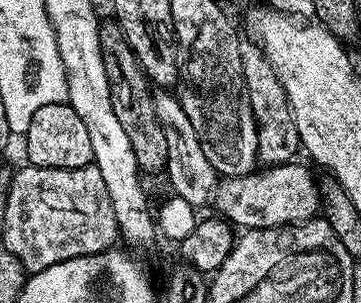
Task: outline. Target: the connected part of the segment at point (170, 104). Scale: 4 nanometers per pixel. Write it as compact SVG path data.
M157 89L154 93L154 112L158 112L162 132L166 132L166 175L168 174L168 182L172 185L171 193L182 197L195 208L209 205L212 202L212 193L216 190L218 175L210 160L206 160L206 152L202 152L198 132L194 132L194 124L190 124L190 116L186 116L179 97L167 89Z

